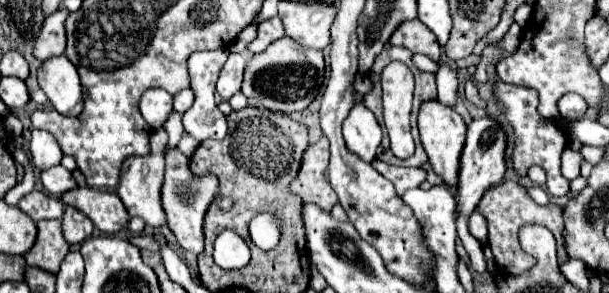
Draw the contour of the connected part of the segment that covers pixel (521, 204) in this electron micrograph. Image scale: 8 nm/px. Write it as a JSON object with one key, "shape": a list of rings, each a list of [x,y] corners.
{"shape":[[[503,181],[503,183],[487,189],[483,199],[479,201],[477,209],[489,221],[489,245],[493,249],[495,261],[509,275],[521,275],[521,273],[525,273],[527,269],[531,269],[535,265],[535,259],[521,249],[519,239],[517,239],[517,231],[525,223],[539,223],[539,225],[545,225],[547,229],[551,229],[551,233],[557,239],[557,259],[559,259],[559,263],[569,261],[569,257],[565,253],[565,247],[563,247],[563,215],[561,215],[561,207],[557,207],[553,203],[543,205],[543,207],[537,205],[527,195],[527,189],[521,187],[517,181]]]}

